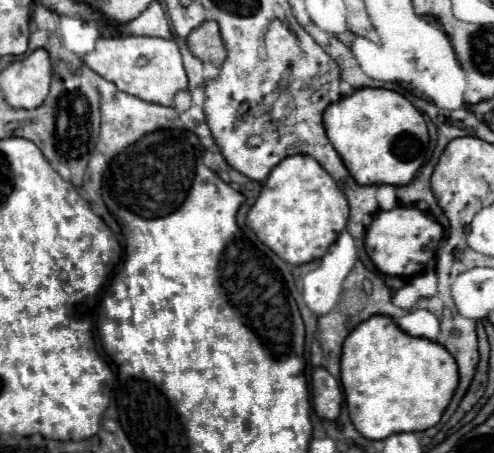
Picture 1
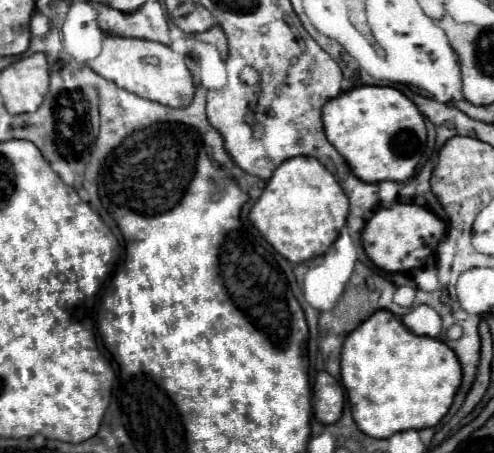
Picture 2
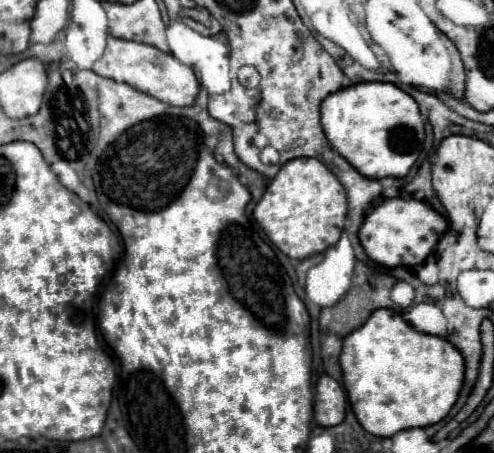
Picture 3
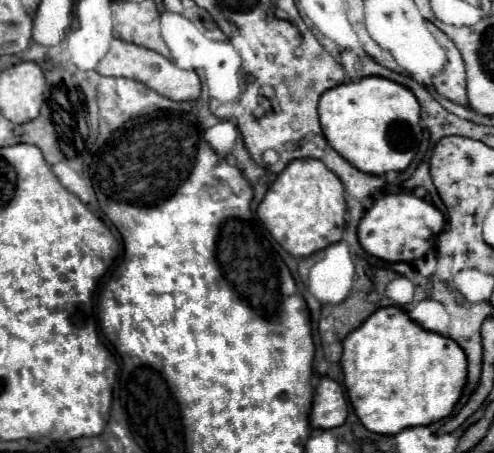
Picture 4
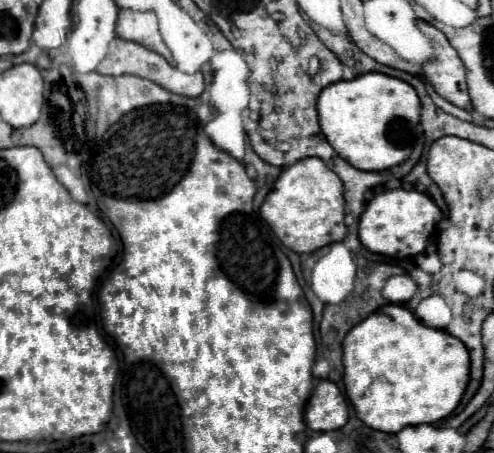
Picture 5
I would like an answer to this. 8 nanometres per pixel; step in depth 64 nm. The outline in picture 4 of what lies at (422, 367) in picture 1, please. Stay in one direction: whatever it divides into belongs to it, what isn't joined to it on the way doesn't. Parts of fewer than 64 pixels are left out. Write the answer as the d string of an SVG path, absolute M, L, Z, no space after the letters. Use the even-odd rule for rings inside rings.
M396 306L376 310L360 328L352 330L344 338L344 354L340 364L344 372L344 386L356 416L366 430L376 434L392 436L404 428L428 426L450 416L466 384L466 356L462 348L442 334L420 328L402 308Z

